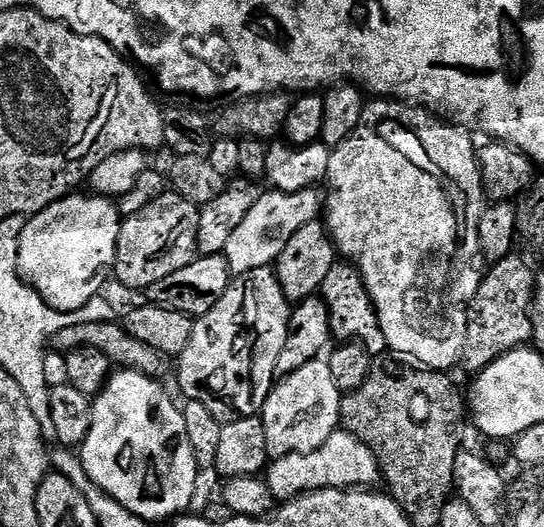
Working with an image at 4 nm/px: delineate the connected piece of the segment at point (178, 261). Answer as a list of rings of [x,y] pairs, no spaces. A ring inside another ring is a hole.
[[[164,193],[157,196],[149,205],[145,205],[145,209],[141,209],[137,214],[126,216],[115,254],[114,278],[117,277],[125,286],[142,292],[146,288],[157,285],[157,281],[165,281],[169,273],[177,273],[177,269],[185,269],[185,265],[194,263],[199,255],[200,212],[200,204],[187,199],[186,196],[178,193]]]

